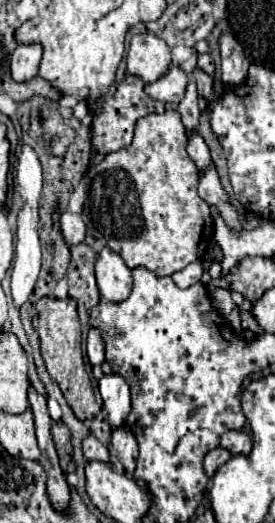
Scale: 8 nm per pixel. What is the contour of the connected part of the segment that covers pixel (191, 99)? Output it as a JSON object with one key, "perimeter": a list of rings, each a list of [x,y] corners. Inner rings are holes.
{"perimeter":[[[190,76],[188,78],[188,86],[186,86],[186,94],[182,98],[182,102],[178,104],[178,112],[182,116],[182,124],[188,130],[198,130],[198,116],[200,116],[200,108],[198,108],[198,92],[196,92],[196,82]]]}

